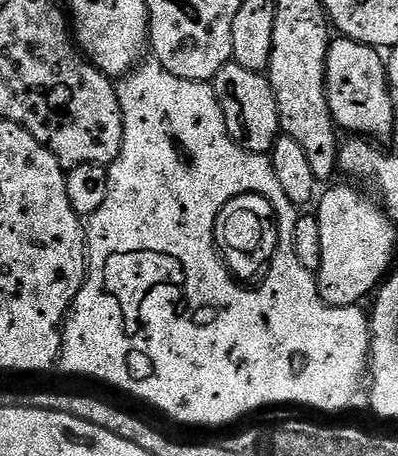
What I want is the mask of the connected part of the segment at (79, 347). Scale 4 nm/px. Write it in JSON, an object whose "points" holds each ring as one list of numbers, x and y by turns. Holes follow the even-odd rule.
{"points":[[143,60,125,75,117,83,118,99,120,100,120,112,122,113,122,123,124,124,124,140,120,148,120,156,115,162,110,163,106,175,108,176,108,196,104,196,104,204,100,204,100,208,96,208,96,212,90,215,85,223,86,232,86,279,80,288,80,292,76,296,76,300,70,306,70,313,66,315,66,321,62,327,62,353,60,355,61,369,66,369,70,374,83,374,86,378,99,378,102,382,107,382,110,386,115,386,118,390,127,390,130,394,135,394,138,398,143,398,150,406,155,406,158,410,163,410,170,418,175,418,178,422,187,422,190,426,226,426,229,422,234,422,237,418,242,418,245,414,250,414,253,410,262,410,265,406,282,406,285,402,295,402,298,406,315,406,318,410,342,410,354,398,354,393,361,384,361,374,365,375,370,362,370,320,367,311,361,305,356,306,328,306,318,291,318,279,315,271,304,268,304,264,300,264,300,260,296,260,296,252,292,244,292,232,296,232,296,220,300,217,299,211,288,200,288,196,284,196,284,188,280,188,280,180,276,180,276,172,274,165,270,162,269,157,256,152,248,152,240,144,236,144,232,140,232,136,228,132,228,124,224,120,224,112,220,108,220,104,216,100,216,92,213,85,208,82,197,82,196,80,184,80,180,76,172,76,172,72,168,72,168,68,161,66,156,60],[241,194,259,194,264,196,272,204,274,215,278,217,278,247,274,253,274,259,268,263,268,269,265,271,262,283,255,290,245,290,245,285,239,284,234,275,226,268,226,263,222,261,218,247,214,244,214,229,216,228,216,220,218,213,224,208,224,204,228,204,228,200,232,200]]}

